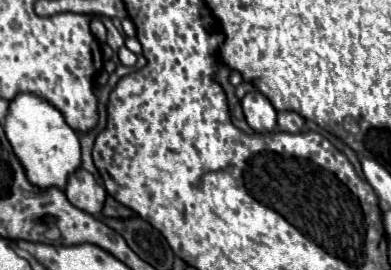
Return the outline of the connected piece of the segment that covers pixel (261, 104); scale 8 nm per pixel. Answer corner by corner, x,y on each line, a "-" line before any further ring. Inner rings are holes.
250,91
240,103
244,109
246,123
256,133
270,133
276,129
276,109
264,95
260,95
258,91

